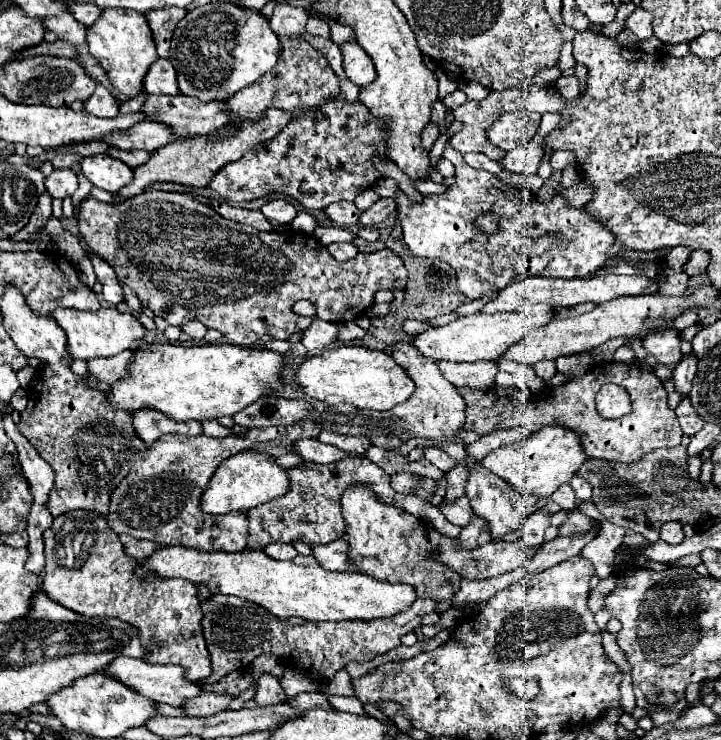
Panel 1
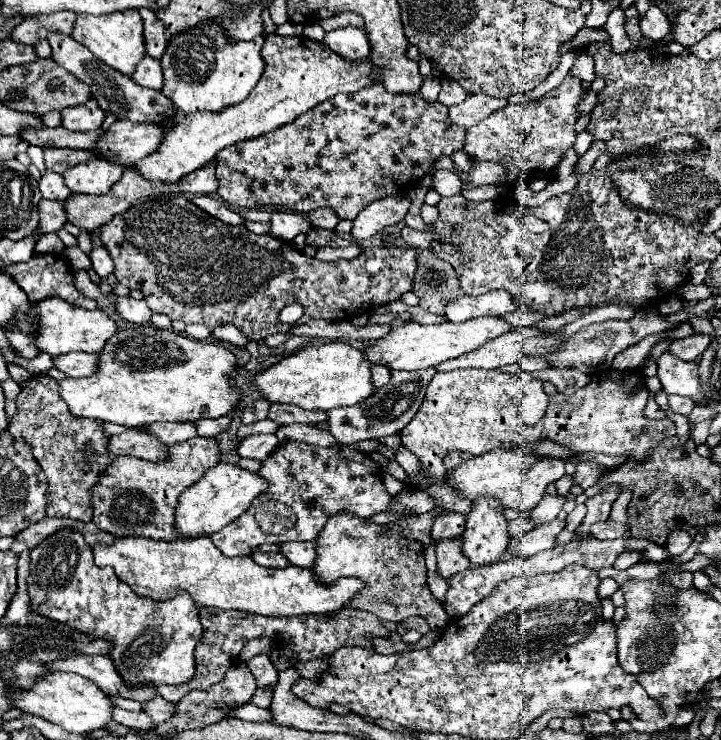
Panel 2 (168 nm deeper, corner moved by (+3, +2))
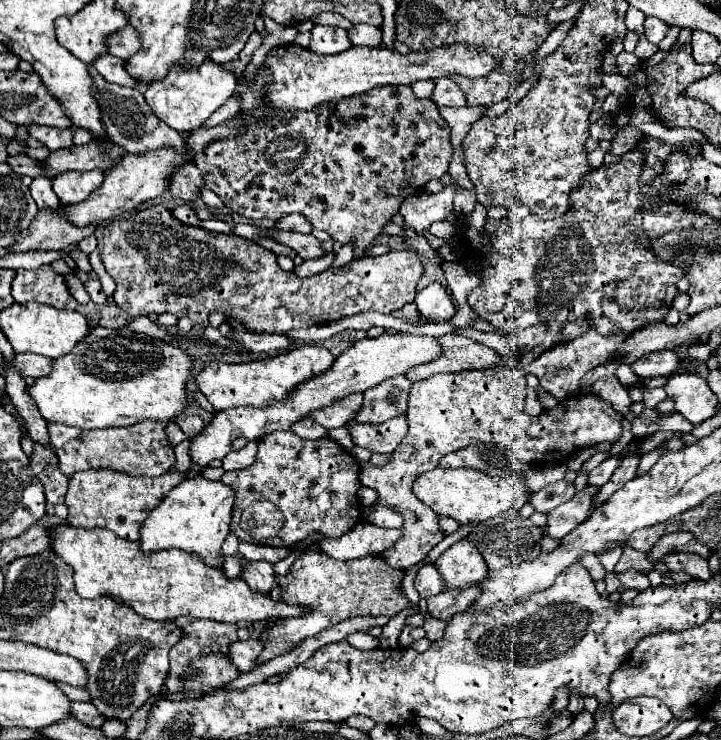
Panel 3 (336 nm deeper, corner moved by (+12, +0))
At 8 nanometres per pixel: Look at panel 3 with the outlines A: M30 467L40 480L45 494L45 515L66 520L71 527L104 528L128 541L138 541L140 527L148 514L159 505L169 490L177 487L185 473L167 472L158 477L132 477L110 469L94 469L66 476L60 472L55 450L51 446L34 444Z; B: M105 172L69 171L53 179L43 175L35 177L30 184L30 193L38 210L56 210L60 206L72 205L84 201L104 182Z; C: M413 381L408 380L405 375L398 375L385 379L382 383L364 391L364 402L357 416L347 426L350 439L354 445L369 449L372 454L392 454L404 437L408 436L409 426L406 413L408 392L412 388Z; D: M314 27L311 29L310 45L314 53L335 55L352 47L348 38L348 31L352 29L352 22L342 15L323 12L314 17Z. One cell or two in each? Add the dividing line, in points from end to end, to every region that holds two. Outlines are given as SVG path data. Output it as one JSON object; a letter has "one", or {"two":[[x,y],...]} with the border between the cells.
{"A":{"two":[[69,476],[64,496],[64,506],[67,509],[65,519]]},"B":{"two":[[51,179],[52,190],[63,205]]},"C":{"two":[[404,416],[397,415],[377,424],[354,423],[349,426]]},"D":{"two":[[315,24],[340,26],[347,31]]}}

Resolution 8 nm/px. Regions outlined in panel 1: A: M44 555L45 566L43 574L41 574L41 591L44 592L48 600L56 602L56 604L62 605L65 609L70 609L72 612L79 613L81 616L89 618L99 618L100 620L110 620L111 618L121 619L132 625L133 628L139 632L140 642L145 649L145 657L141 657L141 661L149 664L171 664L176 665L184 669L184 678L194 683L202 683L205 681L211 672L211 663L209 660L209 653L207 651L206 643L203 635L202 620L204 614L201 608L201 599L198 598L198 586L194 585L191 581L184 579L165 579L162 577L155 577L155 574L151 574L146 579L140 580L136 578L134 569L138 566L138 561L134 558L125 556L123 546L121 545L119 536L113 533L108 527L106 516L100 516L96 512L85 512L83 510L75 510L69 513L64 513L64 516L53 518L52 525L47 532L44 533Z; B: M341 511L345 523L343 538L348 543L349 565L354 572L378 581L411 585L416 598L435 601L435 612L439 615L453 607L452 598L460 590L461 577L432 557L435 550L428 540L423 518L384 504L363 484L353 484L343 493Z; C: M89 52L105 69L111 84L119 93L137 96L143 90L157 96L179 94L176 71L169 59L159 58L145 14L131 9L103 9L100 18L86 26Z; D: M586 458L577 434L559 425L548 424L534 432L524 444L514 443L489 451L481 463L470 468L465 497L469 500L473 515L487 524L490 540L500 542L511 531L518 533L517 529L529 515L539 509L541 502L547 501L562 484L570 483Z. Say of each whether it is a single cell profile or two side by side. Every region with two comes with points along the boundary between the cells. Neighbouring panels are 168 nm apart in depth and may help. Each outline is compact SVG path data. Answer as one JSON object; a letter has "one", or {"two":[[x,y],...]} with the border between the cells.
{"A":"one","B":"one","C":{"two":[[159,58],[148,66],[144,74],[141,82],[144,89]]},"D":{"two":[[480,464],[500,479],[503,479],[522,495],[533,496],[540,502]]}}

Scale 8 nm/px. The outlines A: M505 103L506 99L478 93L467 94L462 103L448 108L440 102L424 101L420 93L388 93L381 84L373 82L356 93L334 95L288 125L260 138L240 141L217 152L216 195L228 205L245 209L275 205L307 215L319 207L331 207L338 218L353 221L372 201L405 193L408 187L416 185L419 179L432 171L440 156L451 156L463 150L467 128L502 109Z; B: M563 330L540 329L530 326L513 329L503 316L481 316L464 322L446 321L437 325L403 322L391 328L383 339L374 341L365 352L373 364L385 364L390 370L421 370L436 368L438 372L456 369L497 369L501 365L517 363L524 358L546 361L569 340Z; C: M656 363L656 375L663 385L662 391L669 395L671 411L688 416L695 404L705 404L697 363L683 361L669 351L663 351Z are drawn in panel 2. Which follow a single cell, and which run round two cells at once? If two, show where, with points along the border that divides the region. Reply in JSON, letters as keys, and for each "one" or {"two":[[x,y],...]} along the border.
{"A":{"two":[[448,108],[448,117],[465,130]]},"B":{"two":[[512,330],[490,338],[476,349],[454,358],[448,358],[439,363],[436,368]]},"C":{"two":[[669,395],[672,393],[688,396],[696,403]]}}

